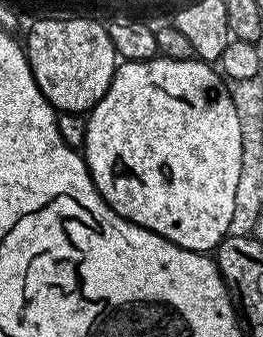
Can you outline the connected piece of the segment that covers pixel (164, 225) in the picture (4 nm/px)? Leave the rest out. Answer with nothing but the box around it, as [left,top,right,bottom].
[83,56,243,254]

